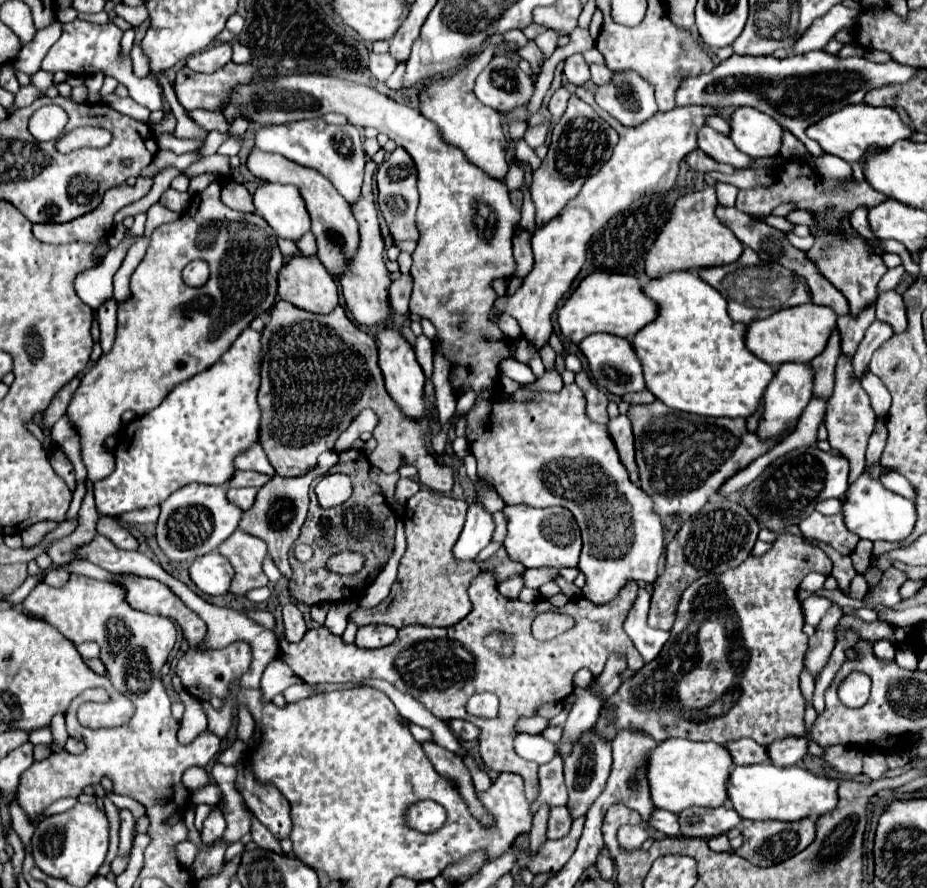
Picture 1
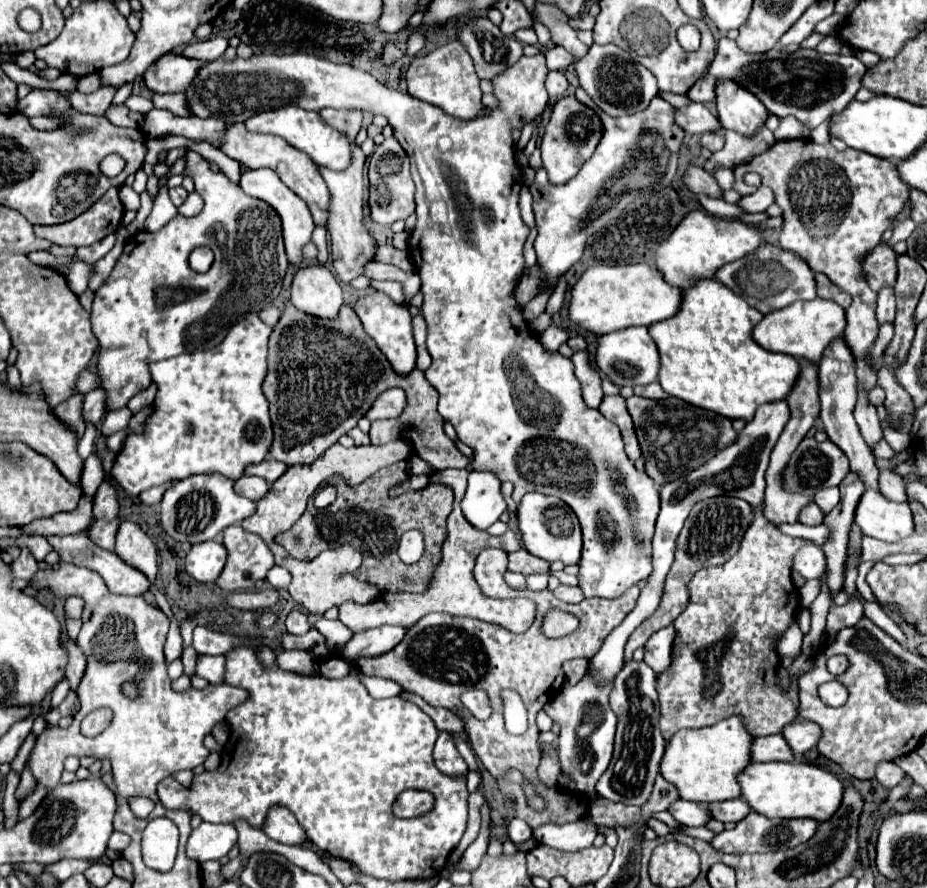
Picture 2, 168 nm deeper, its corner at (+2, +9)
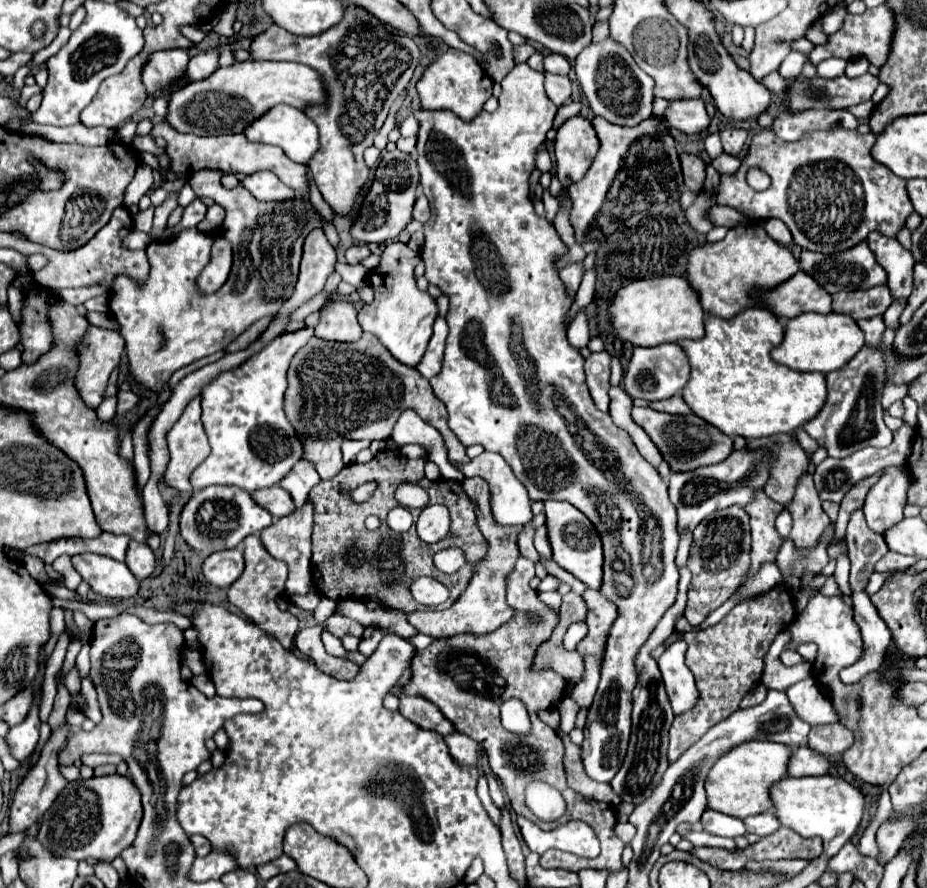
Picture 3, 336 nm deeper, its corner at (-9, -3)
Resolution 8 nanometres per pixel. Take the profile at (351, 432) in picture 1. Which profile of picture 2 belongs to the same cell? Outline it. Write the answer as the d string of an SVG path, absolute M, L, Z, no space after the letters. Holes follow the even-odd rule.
M388 389L384 391L370 407L370 411L364 415L368 421L376 421L376 419L394 419L402 413L406 405L406 397L402 389Z

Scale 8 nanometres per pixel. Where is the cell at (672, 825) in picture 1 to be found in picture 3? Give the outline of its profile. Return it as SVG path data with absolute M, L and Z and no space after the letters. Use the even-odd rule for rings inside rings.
M707 809L701 817L703 821L703 827L705 831L713 833L713 835L721 835L721 837L739 837L739 835L745 835L745 823L737 817L731 817L731 815L725 815L725 813L719 813L719 811L713 811L713 809Z

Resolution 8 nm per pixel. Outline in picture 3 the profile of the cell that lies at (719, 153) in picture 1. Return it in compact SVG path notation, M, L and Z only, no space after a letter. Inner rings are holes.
M671 99L663 119L667 119L673 129L683 131L685 135L699 135L711 123L701 99Z

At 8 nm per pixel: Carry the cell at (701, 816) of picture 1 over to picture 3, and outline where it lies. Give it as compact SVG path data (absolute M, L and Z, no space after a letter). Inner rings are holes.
M763 813L763 815L755 815L755 817L747 817L745 825L747 825L747 833L755 833L759 837L773 835L781 827L775 813Z

